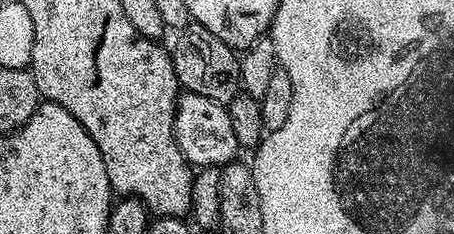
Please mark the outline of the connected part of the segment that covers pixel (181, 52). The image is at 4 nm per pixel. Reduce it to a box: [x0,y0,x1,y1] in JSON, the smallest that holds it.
[171,23,242,106]

